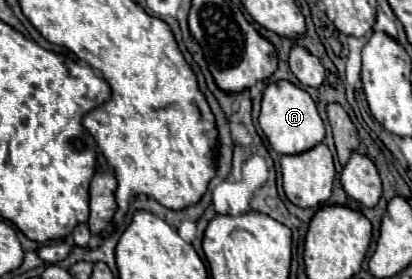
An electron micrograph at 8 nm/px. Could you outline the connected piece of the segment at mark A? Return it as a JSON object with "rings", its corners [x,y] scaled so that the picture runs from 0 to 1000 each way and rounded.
{"rings":[[[675,287],[646,308],[636,344],[636,401],[626,430],[655,523],[675,552],[723,552],[786,502],[786,437],[772,409],[767,366],[743,323],[723,315],[704,287]]]}

